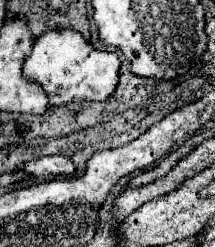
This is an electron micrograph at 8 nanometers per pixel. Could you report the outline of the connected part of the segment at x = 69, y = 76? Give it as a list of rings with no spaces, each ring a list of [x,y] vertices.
[[[49,29],[33,43],[33,51],[23,67],[23,77],[41,85],[51,107],[65,107],[73,101],[105,101],[119,83],[119,59],[115,53],[97,51],[81,33],[69,29]]]

